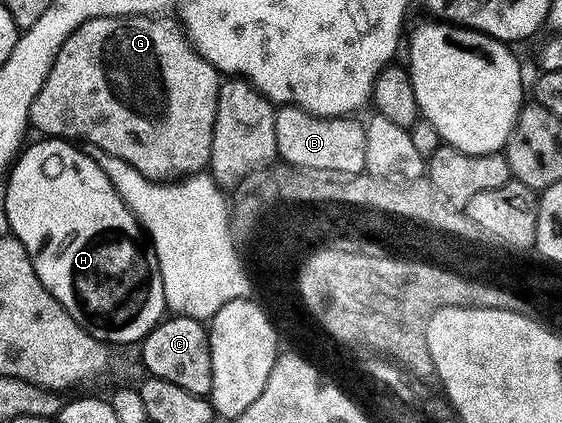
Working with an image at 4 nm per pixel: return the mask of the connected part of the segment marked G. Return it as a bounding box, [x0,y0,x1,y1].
[31,16,221,182]

